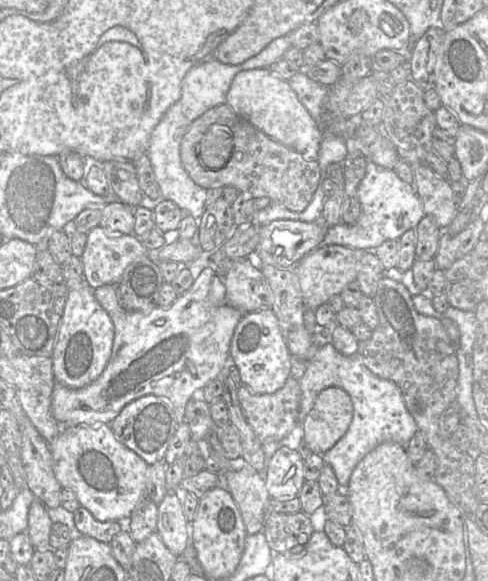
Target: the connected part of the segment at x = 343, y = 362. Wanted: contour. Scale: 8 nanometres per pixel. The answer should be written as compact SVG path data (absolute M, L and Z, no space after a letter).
M332 344L320 347L315 356L307 362L303 377L299 380L301 399L298 424L302 425L314 406L321 391L328 387L340 387L350 396L353 404L353 418L345 435L322 454L325 464L332 467L340 487L347 487L350 476L363 457L383 442L395 442L407 446L418 427L409 413L400 388L392 381L374 375L356 353L344 356Z

